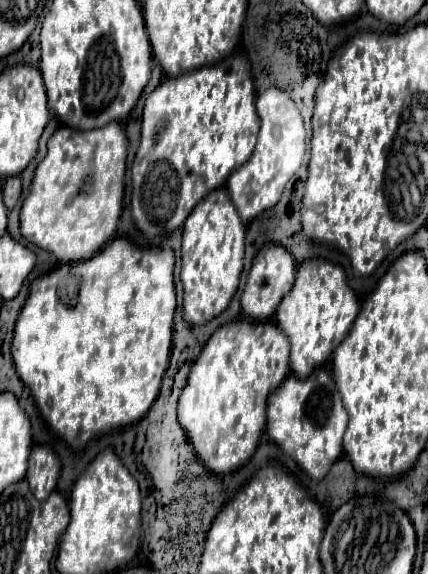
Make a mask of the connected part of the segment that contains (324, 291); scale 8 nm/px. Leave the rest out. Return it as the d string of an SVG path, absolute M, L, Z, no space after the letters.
M302 261L298 265L296 285L276 311L278 325L292 343L290 369L298 379L306 379L314 367L332 357L334 349L348 335L358 309L356 293L346 285L346 273L342 267L322 265L320 261Z

